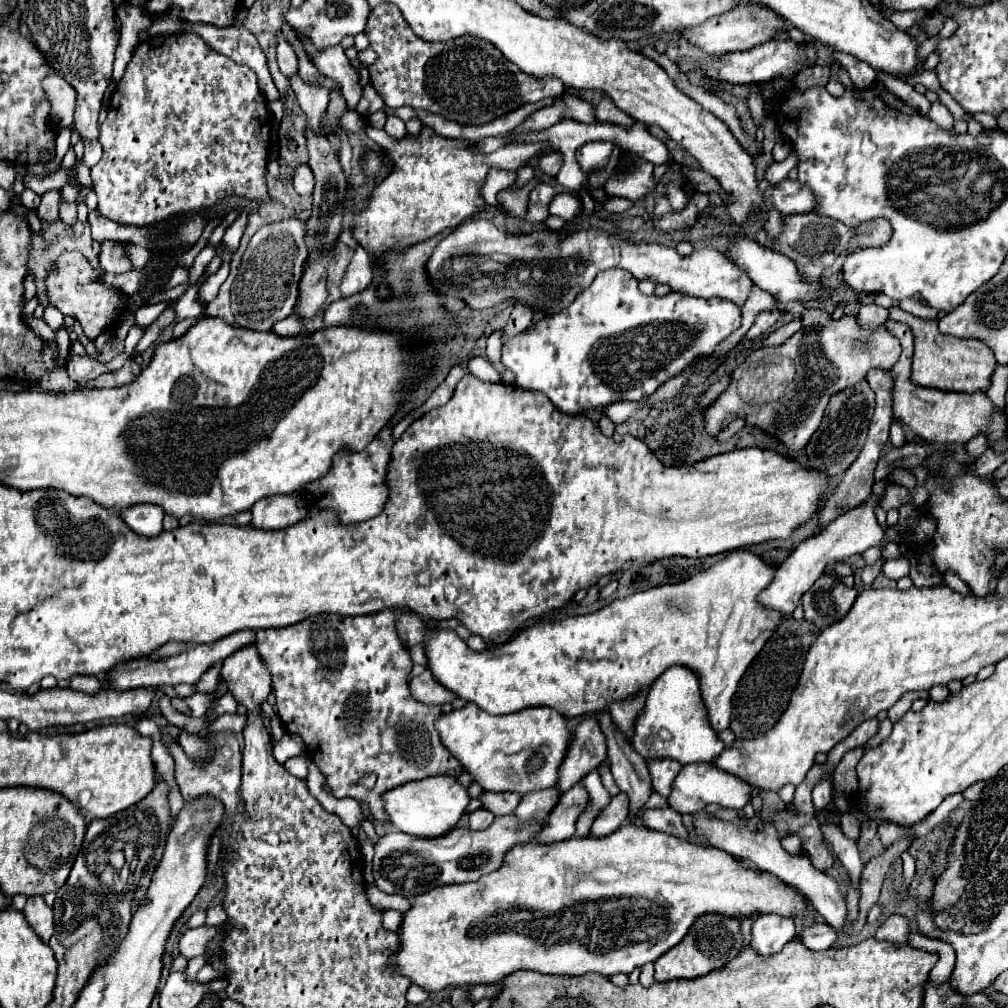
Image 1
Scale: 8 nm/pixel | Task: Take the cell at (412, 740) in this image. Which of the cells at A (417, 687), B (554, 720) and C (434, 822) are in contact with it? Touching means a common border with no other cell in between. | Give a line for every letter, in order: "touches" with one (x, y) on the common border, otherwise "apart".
A: touches (416, 699)
B: touches (443, 745)
C: touches (405, 783)

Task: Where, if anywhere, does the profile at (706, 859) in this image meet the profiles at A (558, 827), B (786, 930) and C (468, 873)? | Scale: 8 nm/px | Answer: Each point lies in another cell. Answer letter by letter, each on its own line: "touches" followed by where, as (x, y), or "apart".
A: touches (554, 842)
B: touches (775, 913)
C: touches (479, 877)

